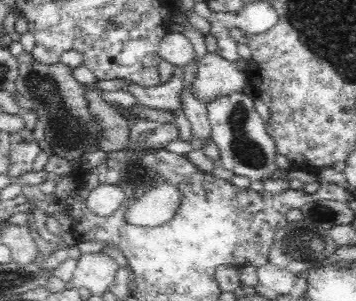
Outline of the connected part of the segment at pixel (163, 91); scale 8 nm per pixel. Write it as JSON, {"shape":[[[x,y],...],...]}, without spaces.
{"shape":[[[175,75],[167,83],[158,85],[156,87],[144,87],[138,83],[126,80],[124,92],[129,92],[136,97],[138,104],[148,107],[150,109],[162,109],[168,111],[175,118],[174,111],[182,109],[182,102],[180,102],[180,93],[184,87],[182,79]]]}

